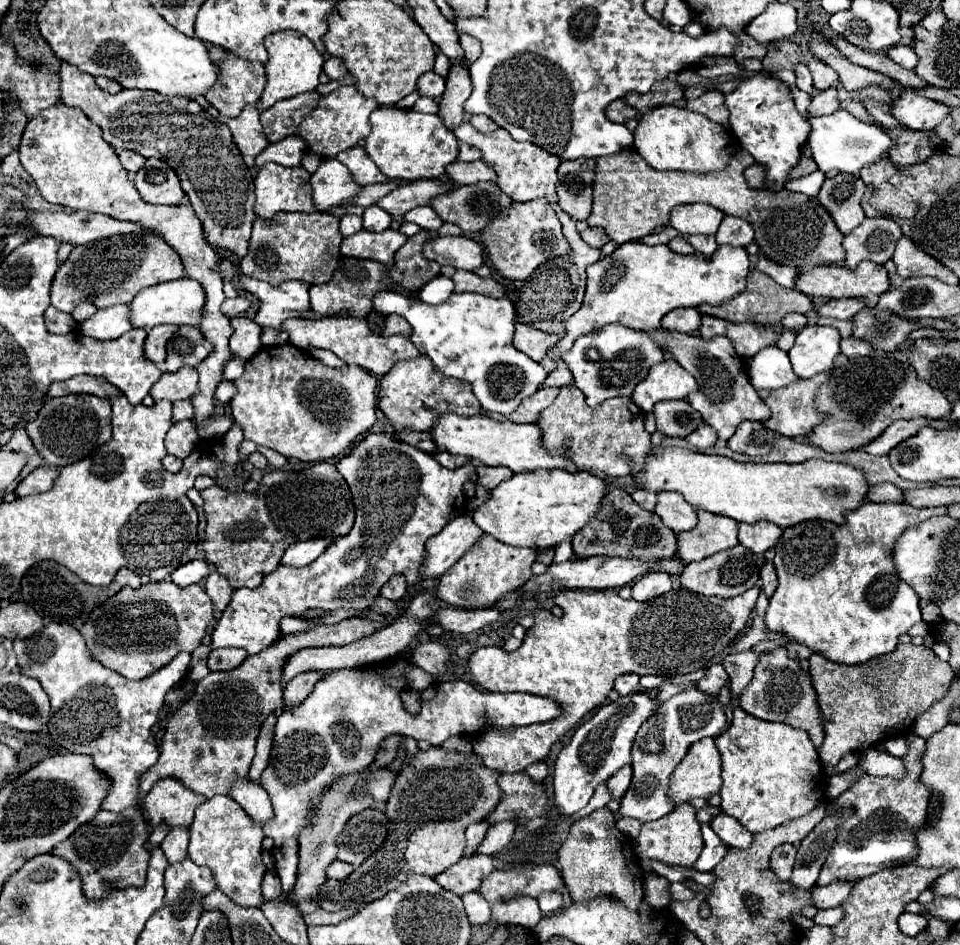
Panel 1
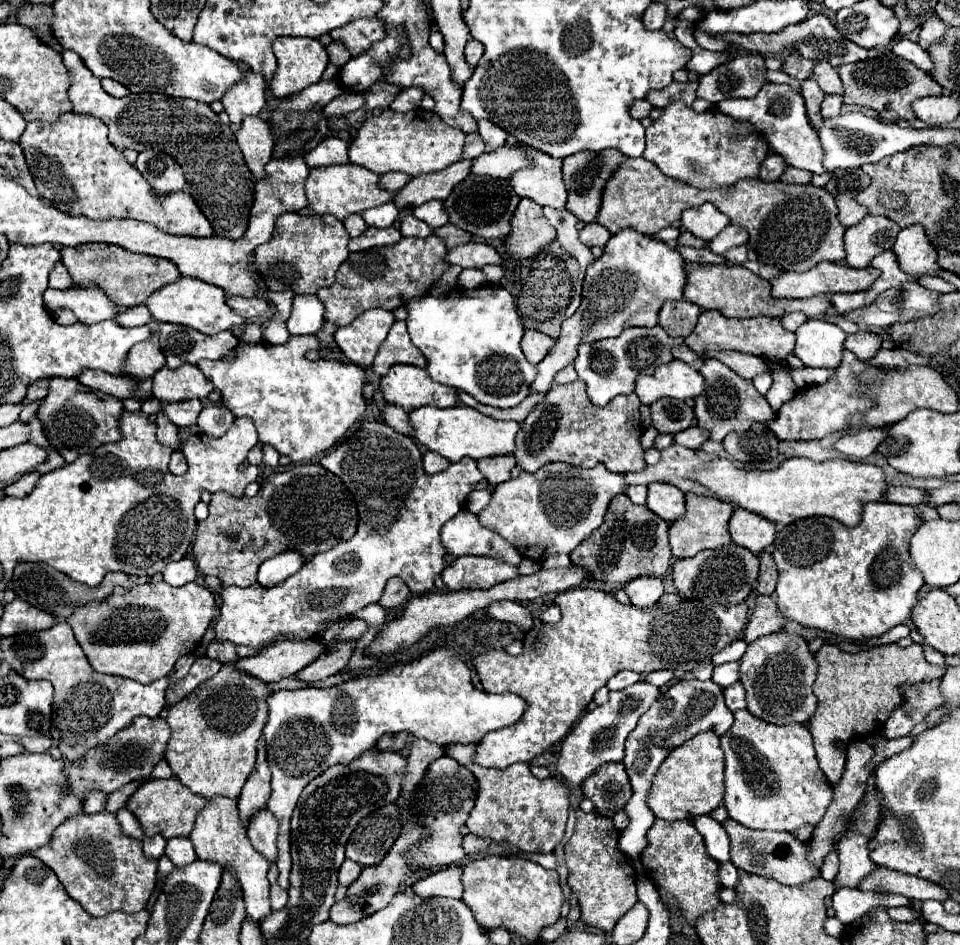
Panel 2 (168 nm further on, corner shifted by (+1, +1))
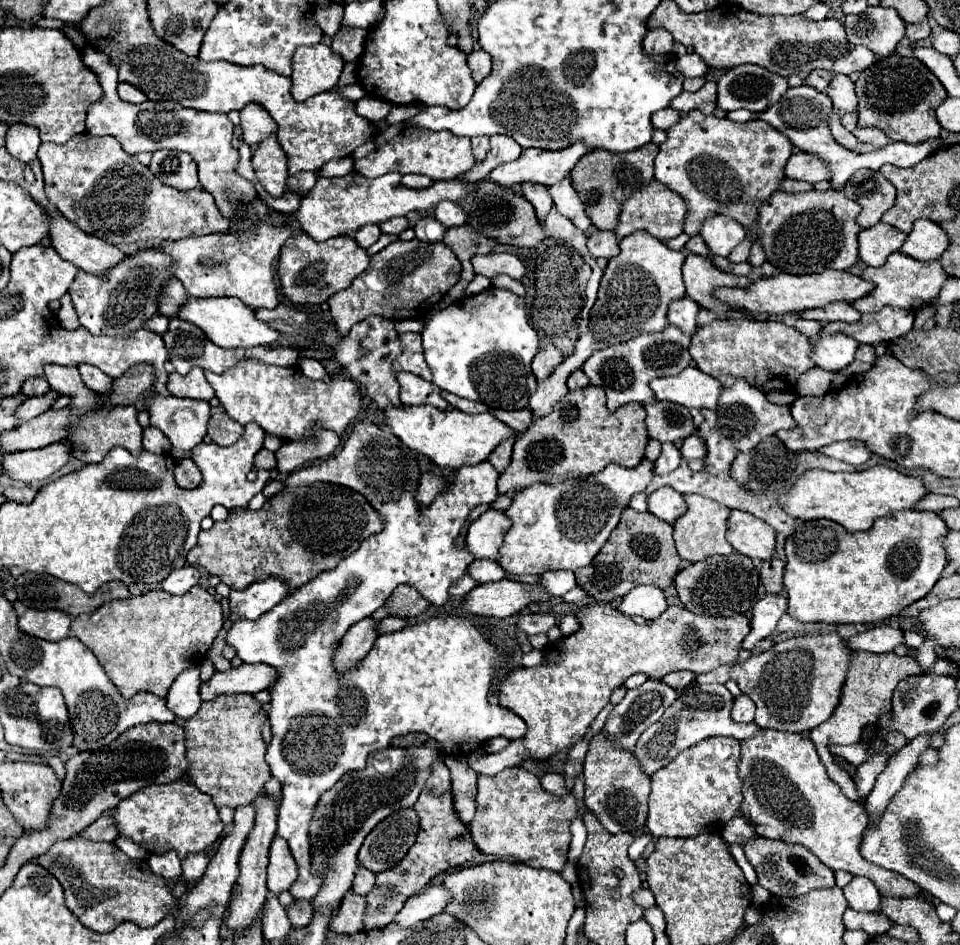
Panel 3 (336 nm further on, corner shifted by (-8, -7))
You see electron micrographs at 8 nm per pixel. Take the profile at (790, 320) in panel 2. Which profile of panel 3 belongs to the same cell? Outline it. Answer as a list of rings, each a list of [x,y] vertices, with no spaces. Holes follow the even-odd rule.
[[[796,320],[796,330],[802,332],[804,336],[808,338],[814,338],[818,332],[820,332],[820,322],[814,322],[814,320]]]

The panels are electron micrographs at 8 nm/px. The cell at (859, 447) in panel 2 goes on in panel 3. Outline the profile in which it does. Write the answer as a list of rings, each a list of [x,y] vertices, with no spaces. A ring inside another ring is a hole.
[[[850,440],[850,442],[834,442],[826,448],[820,448],[822,454],[830,456],[830,458],[838,458],[842,462],[848,462],[848,464],[854,464],[854,466],[860,466],[860,464],[866,464],[872,456],[872,452],[868,450],[868,446],[864,442],[856,442],[856,440]]]

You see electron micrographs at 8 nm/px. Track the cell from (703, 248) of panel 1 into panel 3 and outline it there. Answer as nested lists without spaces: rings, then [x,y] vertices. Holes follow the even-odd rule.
[[[692,236],[692,238],[688,240],[688,244],[686,244],[686,252],[698,254],[698,256],[710,256],[710,250],[706,248],[702,236]]]

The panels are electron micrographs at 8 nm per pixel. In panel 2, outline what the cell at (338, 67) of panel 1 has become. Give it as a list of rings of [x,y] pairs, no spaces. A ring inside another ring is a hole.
[[[333,40],[333,42],[331,42],[329,46],[325,46],[325,48],[327,48],[327,54],[329,54],[329,62],[335,64],[335,66],[343,66],[343,64],[351,58],[351,52],[345,48],[343,42]]]

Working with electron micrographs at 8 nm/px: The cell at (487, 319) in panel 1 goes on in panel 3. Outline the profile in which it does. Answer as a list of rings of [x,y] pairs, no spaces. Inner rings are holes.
[[[490,286],[476,296],[462,298],[452,306],[434,312],[422,332],[422,344],[426,362],[432,370],[432,382],[440,390],[448,390],[456,396],[478,400],[490,408],[502,408],[502,410],[526,408],[532,392],[536,390],[536,376],[530,368],[530,362],[540,348],[538,334],[528,324],[524,298],[512,294],[510,290]]]

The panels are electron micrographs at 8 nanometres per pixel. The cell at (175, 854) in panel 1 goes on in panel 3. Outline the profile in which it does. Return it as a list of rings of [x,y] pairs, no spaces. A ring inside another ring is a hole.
[[[194,852],[194,854],[188,854],[186,858],[182,858],[182,878],[186,882],[196,882],[204,876],[206,872],[206,866],[208,866],[210,858],[206,852]]]

